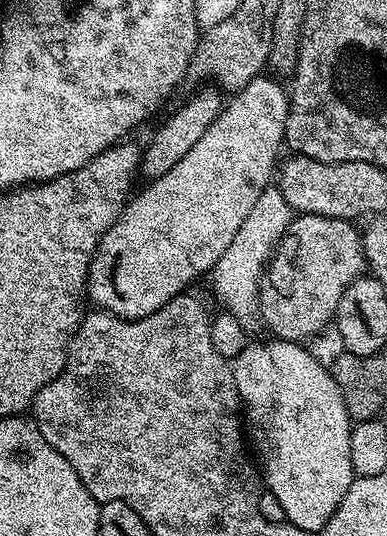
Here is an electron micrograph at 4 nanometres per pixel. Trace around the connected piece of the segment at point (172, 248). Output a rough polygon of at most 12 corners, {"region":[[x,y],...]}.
{"region":[[199,87],[141,153],[85,297],[141,319],[210,274],[291,106]]}

